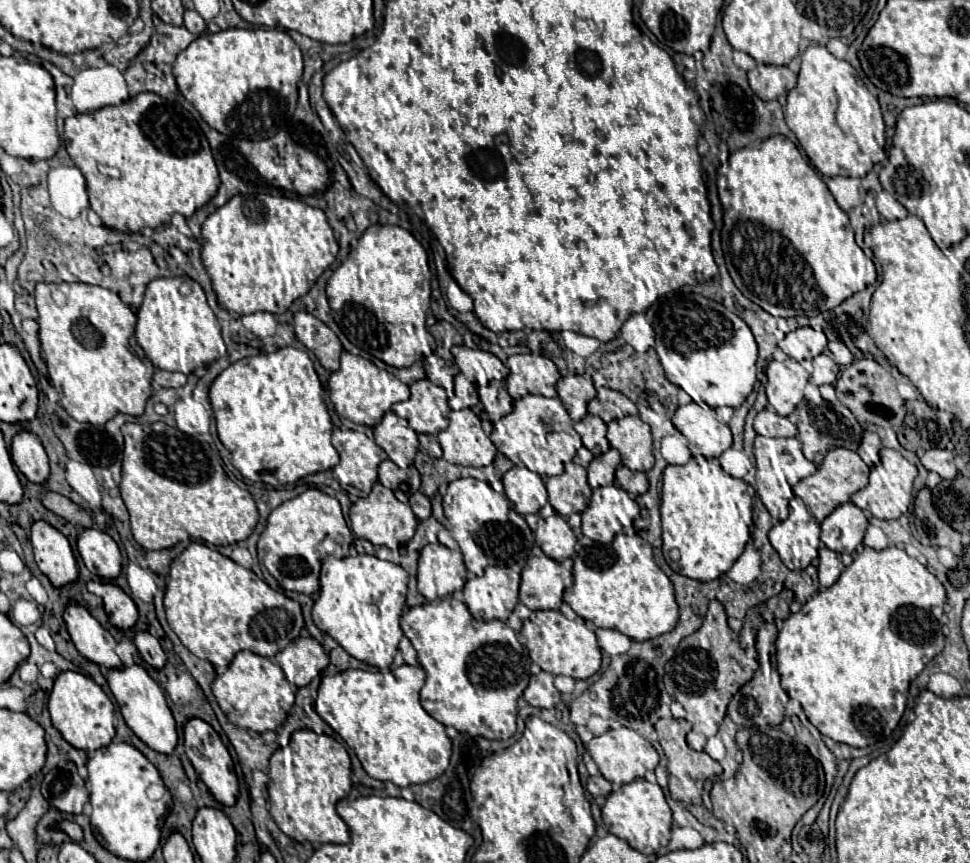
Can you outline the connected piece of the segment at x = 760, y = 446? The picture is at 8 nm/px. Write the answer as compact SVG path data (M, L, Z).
M757 435L754 441L754 457L756 494L774 521L784 521L788 517L788 501L794 497L792 485L804 477L810 477L816 471L816 465L802 455L802 445L794 437L792 439L770 439L770 437Z

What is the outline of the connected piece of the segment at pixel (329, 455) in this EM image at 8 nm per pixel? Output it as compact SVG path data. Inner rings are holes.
M284 347L270 355L244 357L224 369L210 387L210 403L216 417L218 439L230 451L232 465L250 481L262 481L272 487L296 483L298 479L332 469L340 457L330 443L332 423L324 403L324 391L306 351Z

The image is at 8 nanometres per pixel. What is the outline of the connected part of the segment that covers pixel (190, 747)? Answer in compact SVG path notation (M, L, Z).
M190 719L184 727L184 747L186 747L186 755L198 775L198 779L206 785L206 789L210 791L210 795L224 807L232 807L238 799L238 779L234 775L234 763L232 757L228 753L228 749L224 747L222 739L218 737L218 733L204 723L202 719Z

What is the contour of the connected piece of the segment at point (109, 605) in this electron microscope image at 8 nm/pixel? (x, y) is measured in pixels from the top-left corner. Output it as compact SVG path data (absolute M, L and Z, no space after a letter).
M90 581L86 587L88 587L90 593L96 593L98 597L102 597L108 619L116 629L128 631L128 629L132 629L136 625L138 609L136 609L134 601L118 585Z

